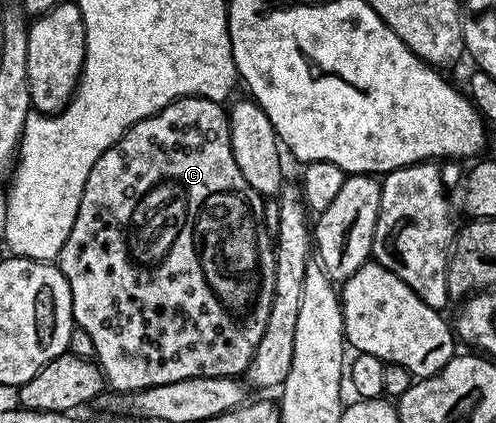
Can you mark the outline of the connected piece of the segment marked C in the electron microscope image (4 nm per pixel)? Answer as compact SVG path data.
M177 98L172 104L168 104L160 112L132 124L128 132L112 148L92 164L92 172L88 172L88 180L84 184L84 192L80 196L80 208L76 212L75 223L72 224L71 232L60 248L56 259L58 271L68 280L68 288L72 292L72 312L74 324L77 329L88 332L92 340L92 348L96 355L96 361L105 385L111 390L117 390L123 394L130 394L134 390L147 390L156 388L160 384L176 384L176 380L188 380L189 378L233 378L245 375L250 367L252 356L260 344L260 336L264 336L264 328L268 324L270 309L268 304L274 300L264 300L258 306L258 312L254 318L248 320L238 330L232 330L232 322L224 316L216 300L212 298L208 290L208 280L212 280L208 272L208 260L206 254L234 254L234 246L242 244L244 236L250 236L258 242L272 242L272 234L269 229L262 227L262 202L263 195L258 194L240 176L240 168L236 168L236 160L232 156L230 147L230 116L227 107L220 102L213 102L207 98Z

